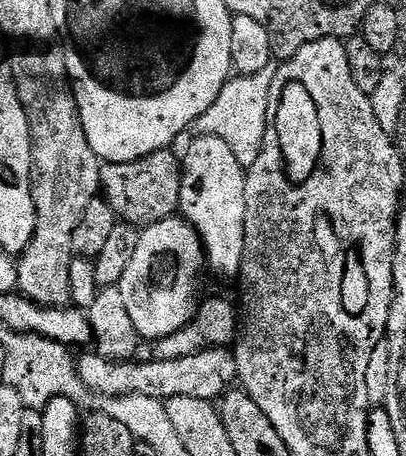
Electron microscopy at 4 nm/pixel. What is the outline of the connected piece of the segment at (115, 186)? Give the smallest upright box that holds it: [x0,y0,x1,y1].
[101,149,182,228]

